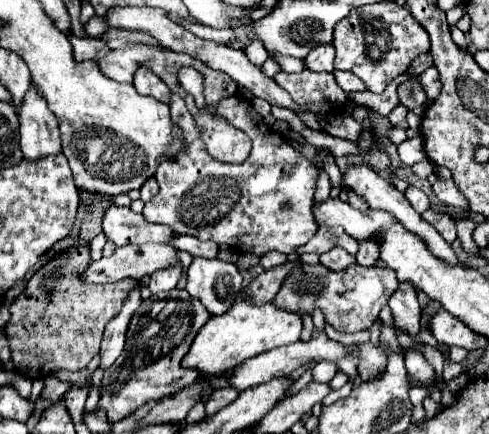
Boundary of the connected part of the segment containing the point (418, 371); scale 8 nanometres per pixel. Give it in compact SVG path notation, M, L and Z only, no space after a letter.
M415 347L407 349L409 355L405 357L405 367L407 367L407 373L413 377L413 379L421 379L425 383L435 383L435 371L433 367L429 365L429 361L423 357L423 353Z

